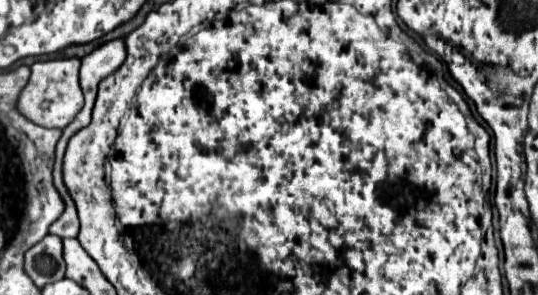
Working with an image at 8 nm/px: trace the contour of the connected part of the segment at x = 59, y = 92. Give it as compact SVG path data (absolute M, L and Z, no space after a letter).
M78 57L36 61L32 65L30 81L18 99L18 109L22 115L26 115L30 121L42 127L58 127L58 129L64 129L78 115L82 105L84 105L84 95L80 89L80 59Z

